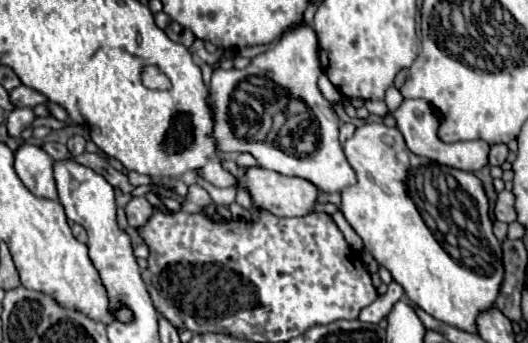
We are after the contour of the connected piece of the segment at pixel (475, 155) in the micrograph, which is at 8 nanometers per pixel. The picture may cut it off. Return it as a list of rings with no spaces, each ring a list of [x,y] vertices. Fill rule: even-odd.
[[[405,100],[395,112],[393,112],[395,120],[397,120],[397,128],[401,130],[401,134],[405,136],[405,142],[409,146],[409,150],[417,156],[425,156],[433,162],[457,168],[457,170],[465,170],[465,172],[475,172],[481,170],[487,162],[487,154],[489,154],[489,144],[485,144],[485,140],[471,140],[471,142],[453,142],[447,144],[437,136],[437,130],[441,126],[441,114],[437,112],[437,108],[433,108],[427,100]]]

